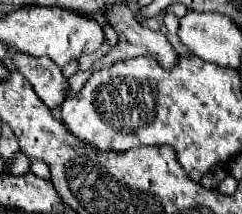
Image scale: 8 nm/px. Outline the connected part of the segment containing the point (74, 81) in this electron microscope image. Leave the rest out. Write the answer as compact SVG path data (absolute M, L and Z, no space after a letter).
M83 72L83 74L75 74L69 78L69 90L67 90L67 96L71 94L77 94L81 88L83 88L83 82L91 76L91 72Z

